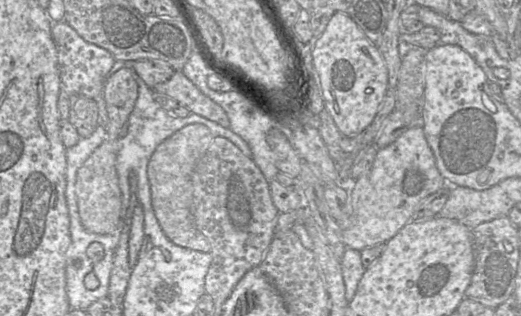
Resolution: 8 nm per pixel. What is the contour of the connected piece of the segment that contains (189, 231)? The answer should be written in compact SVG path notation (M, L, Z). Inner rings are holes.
M200 123L186 125L156 148L147 168L152 206L167 238L175 245L205 253L211 251L211 245L195 225L192 215L192 173L213 139L212 132L205 125Z

